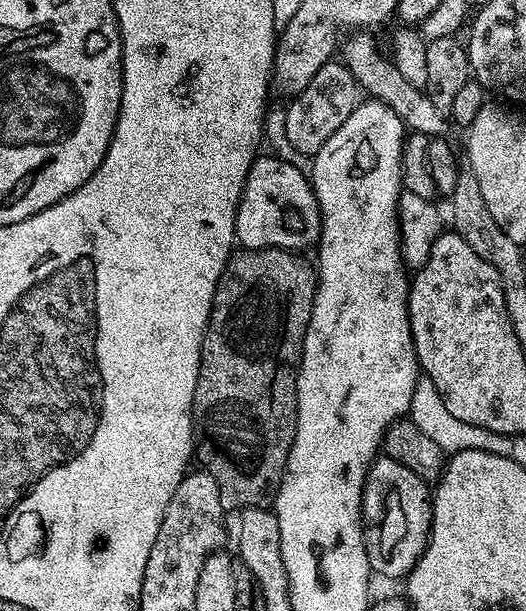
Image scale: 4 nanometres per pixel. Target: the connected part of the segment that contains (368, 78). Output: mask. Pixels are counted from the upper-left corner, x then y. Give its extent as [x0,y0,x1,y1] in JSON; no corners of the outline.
[340,31,448,139]

